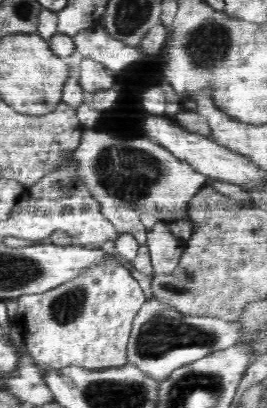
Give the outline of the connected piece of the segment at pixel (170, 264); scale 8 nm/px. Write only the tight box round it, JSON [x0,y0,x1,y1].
[145,220,187,275]

